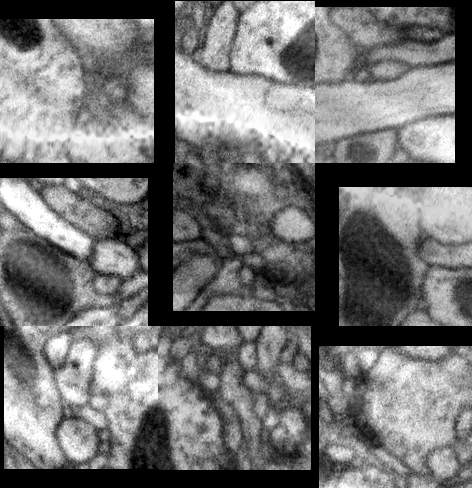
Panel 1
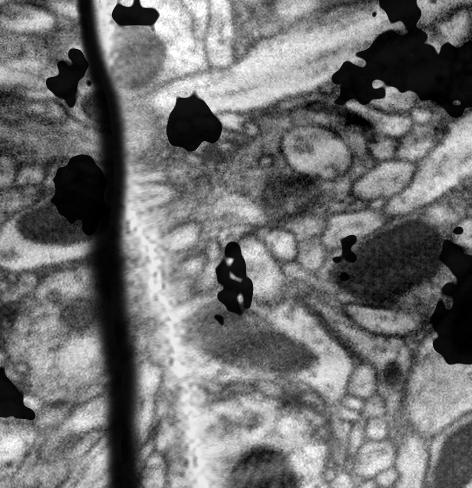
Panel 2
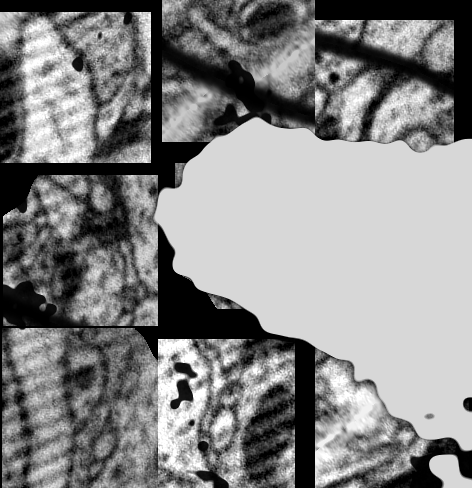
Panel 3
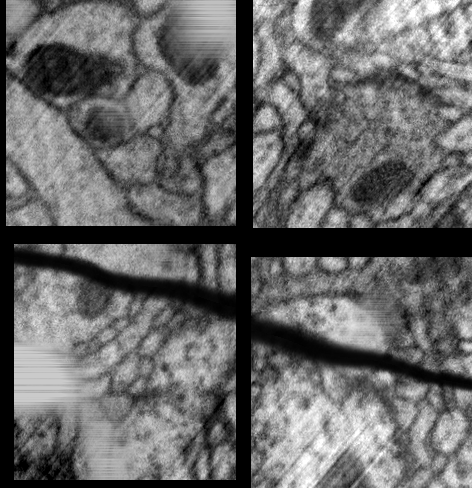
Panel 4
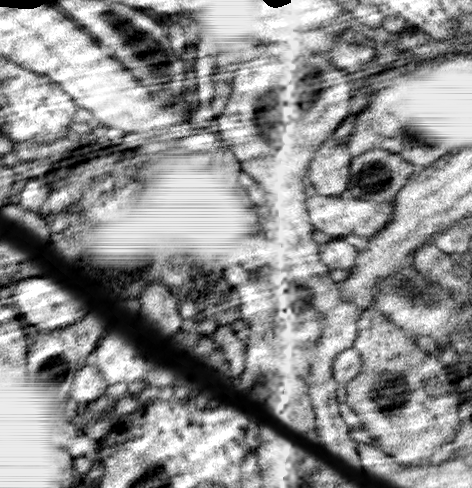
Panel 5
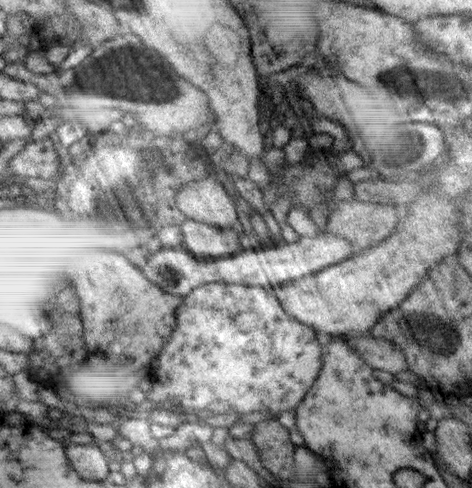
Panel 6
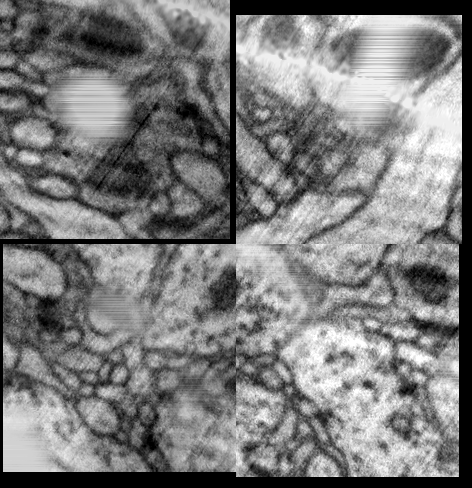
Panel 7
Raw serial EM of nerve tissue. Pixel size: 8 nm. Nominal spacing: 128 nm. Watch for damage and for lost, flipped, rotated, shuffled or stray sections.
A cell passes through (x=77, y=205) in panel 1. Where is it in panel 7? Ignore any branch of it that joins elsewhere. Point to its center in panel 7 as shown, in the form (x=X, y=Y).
(x=32, y=133)

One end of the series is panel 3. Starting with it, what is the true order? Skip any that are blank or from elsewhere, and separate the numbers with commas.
3, 6, 7, 4, 5, 2, 1

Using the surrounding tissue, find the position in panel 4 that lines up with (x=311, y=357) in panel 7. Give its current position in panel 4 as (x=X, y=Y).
(x=225, y=347)

